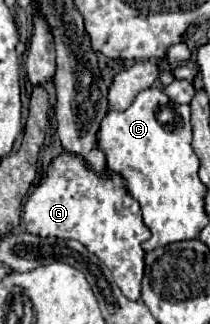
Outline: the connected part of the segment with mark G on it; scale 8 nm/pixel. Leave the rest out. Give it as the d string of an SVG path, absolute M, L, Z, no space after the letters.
M63 152L49 164L47 178L29 196L23 208L23 224L29 234L81 242L113 272L117 286L129 300L141 300L141 242L149 240L151 232L141 220L139 202L127 194L121 176L107 172L107 178L99 178L81 162L81 158Z

